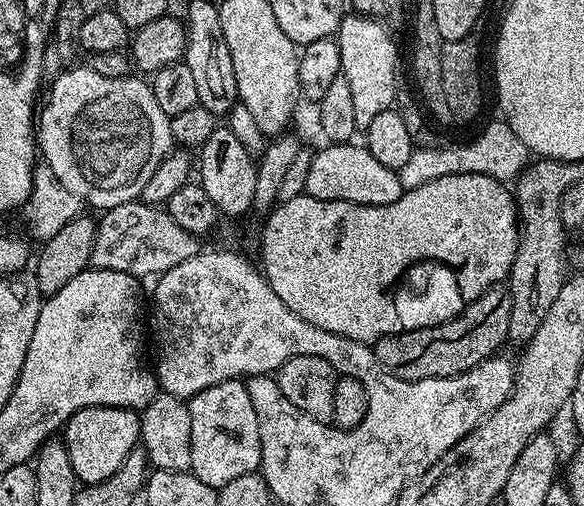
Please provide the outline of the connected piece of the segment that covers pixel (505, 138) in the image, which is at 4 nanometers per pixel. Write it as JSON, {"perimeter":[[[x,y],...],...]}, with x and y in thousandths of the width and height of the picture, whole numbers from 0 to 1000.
{"perimeter":[[[861,235],[842,239],[803,287],[767,287],[762,294],[707,292],[702,316],[683,334],[685,360],[692,375],[723,370],[736,354],[757,354],[757,346],[791,346],[817,342],[839,346],[846,354],[870,362],[890,348],[906,324],[908,304],[901,283],[880,267],[880,259]]]}

